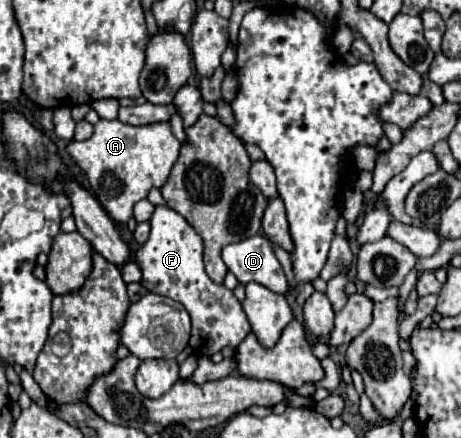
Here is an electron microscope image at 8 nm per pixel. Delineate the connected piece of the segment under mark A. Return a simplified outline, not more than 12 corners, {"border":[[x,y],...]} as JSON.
{"border":[[98,120],[66,150],[116,222],[178,160],[170,124]]}

